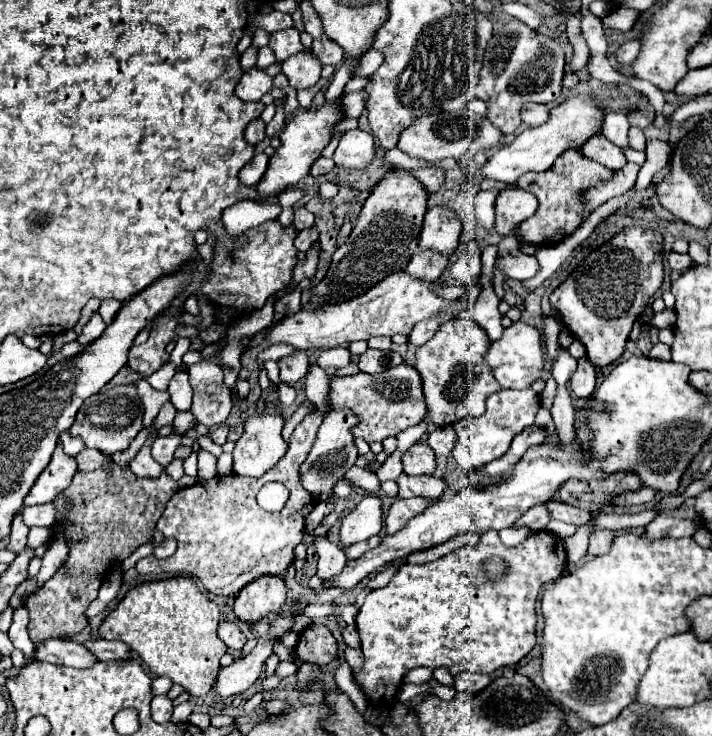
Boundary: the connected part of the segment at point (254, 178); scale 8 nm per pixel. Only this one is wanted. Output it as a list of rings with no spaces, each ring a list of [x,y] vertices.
[[[256,154],[256,156],[244,166],[244,170],[240,170],[240,180],[242,180],[244,184],[256,186],[256,184],[262,180],[262,176],[264,176],[264,172],[266,172],[266,168],[268,168],[268,160],[270,160],[268,154]]]

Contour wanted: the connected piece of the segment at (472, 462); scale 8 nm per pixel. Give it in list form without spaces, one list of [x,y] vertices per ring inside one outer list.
[[[502,388],[500,392],[492,392],[486,400],[486,412],[480,418],[464,418],[454,424],[458,442],[452,450],[452,454],[456,458],[458,468],[472,470],[472,468],[480,468],[480,466],[500,458],[508,450],[512,438],[518,432],[522,432],[526,426],[534,424],[538,404],[540,404],[540,398],[534,394],[532,388],[526,388],[526,390]]]

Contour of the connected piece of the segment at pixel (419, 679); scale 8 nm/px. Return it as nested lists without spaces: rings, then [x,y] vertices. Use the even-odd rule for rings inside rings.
[[[414,668],[406,674],[404,682],[412,682],[412,684],[424,684],[432,680],[432,670],[430,668]]]

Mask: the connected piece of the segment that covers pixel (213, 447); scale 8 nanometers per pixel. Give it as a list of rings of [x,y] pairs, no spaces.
[[[206,435],[203,436],[202,438],[199,438],[196,443],[203,448],[204,450],[210,452],[217,458],[223,453],[222,447],[217,445],[212,441],[212,439]]]

